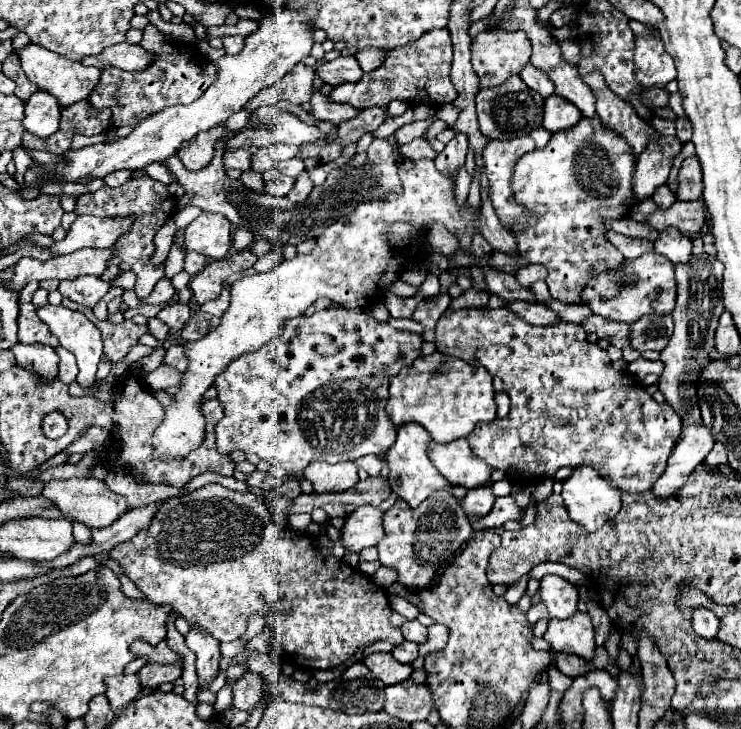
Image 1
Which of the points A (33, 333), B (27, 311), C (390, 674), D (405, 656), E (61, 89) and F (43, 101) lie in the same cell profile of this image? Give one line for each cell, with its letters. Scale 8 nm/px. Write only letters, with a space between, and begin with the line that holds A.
A B
C
D
E
F

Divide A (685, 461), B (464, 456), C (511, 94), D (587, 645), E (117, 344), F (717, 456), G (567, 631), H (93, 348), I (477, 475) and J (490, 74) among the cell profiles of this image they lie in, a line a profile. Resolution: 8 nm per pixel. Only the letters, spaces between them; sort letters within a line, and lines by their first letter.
A
B I
C
D G
E
F
H
J

